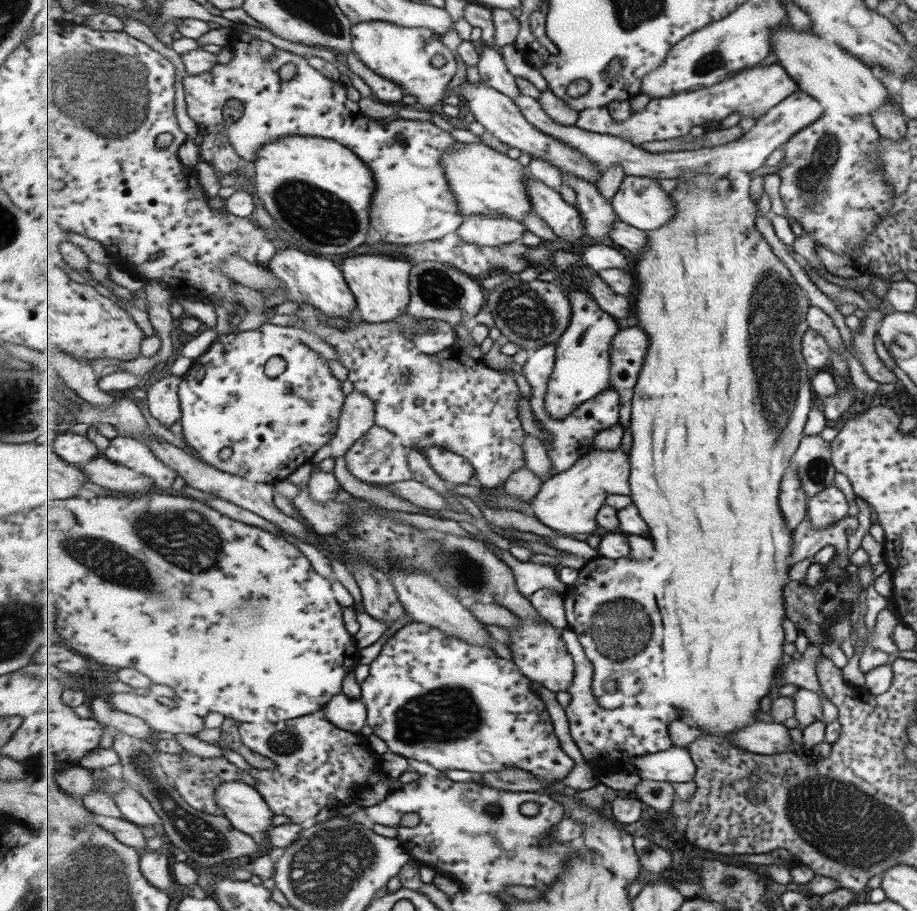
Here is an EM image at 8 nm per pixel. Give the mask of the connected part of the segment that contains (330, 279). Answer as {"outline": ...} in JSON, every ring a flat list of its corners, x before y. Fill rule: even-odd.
{"outline":[[296,248,279,250,271,271,285,281,290,290,290,301,301,304,312,304,327,314,327,318,349,318,359,310,358,298,349,285,341,268,334,260,320,258,320,255,308,254]]}

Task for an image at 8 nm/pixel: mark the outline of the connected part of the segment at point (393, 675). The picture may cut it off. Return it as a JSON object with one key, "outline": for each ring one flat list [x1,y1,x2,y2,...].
{"outline":[[412,622,408,626,401,628,392,638,387,640,379,656,370,665,370,676,364,683,360,684,362,698,365,700,370,712,368,725,374,728,374,734,386,742,389,746,389,751,406,756,408,759,427,762,440,771,468,770,468,772,485,775,486,772,504,772,503,770,506,767,520,767,524,770,529,770,528,772,532,772,534,776,538,776,546,784,562,782,576,768,574,758,570,758,564,752,562,744,560,744,560,738,556,734,554,720,552,720,552,714,548,712,546,702,542,700,532,687,534,681,529,676,526,676,526,673,522,672,515,660,498,656,494,649,472,644,470,641,465,641,462,637,449,635,441,628,436,628,431,624]]}

